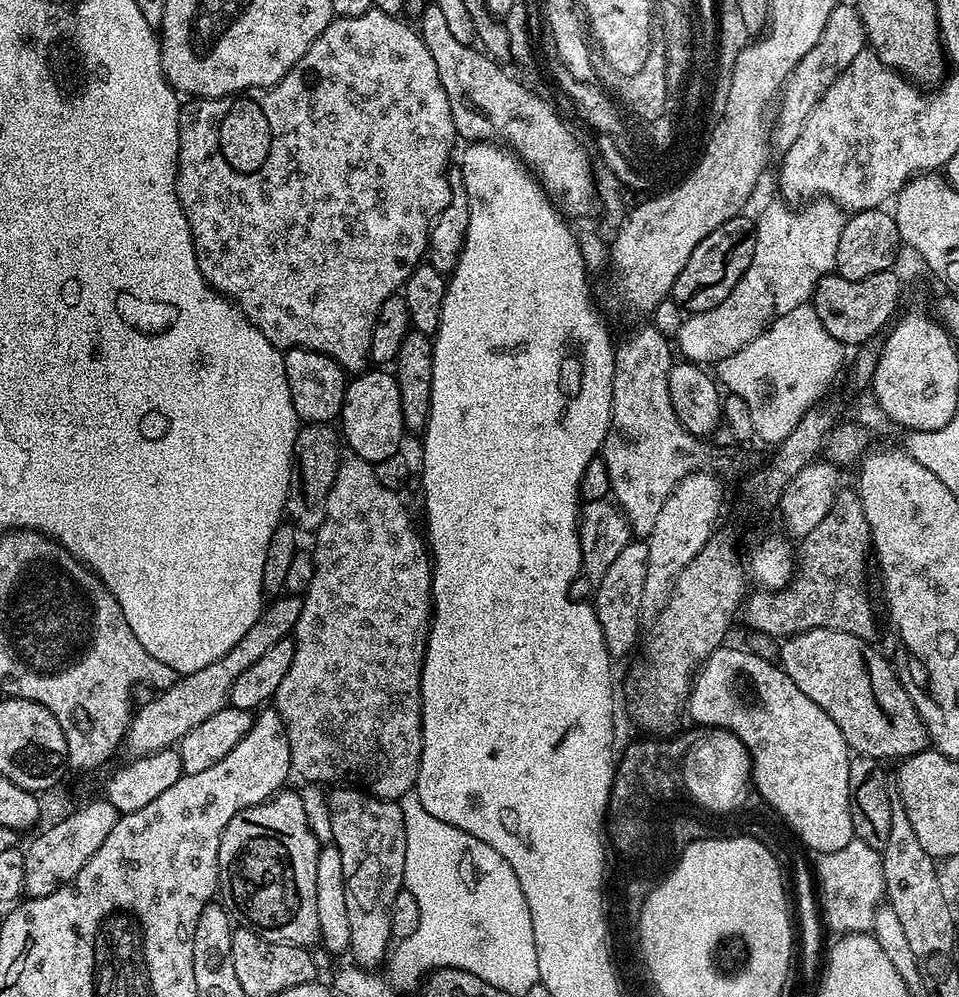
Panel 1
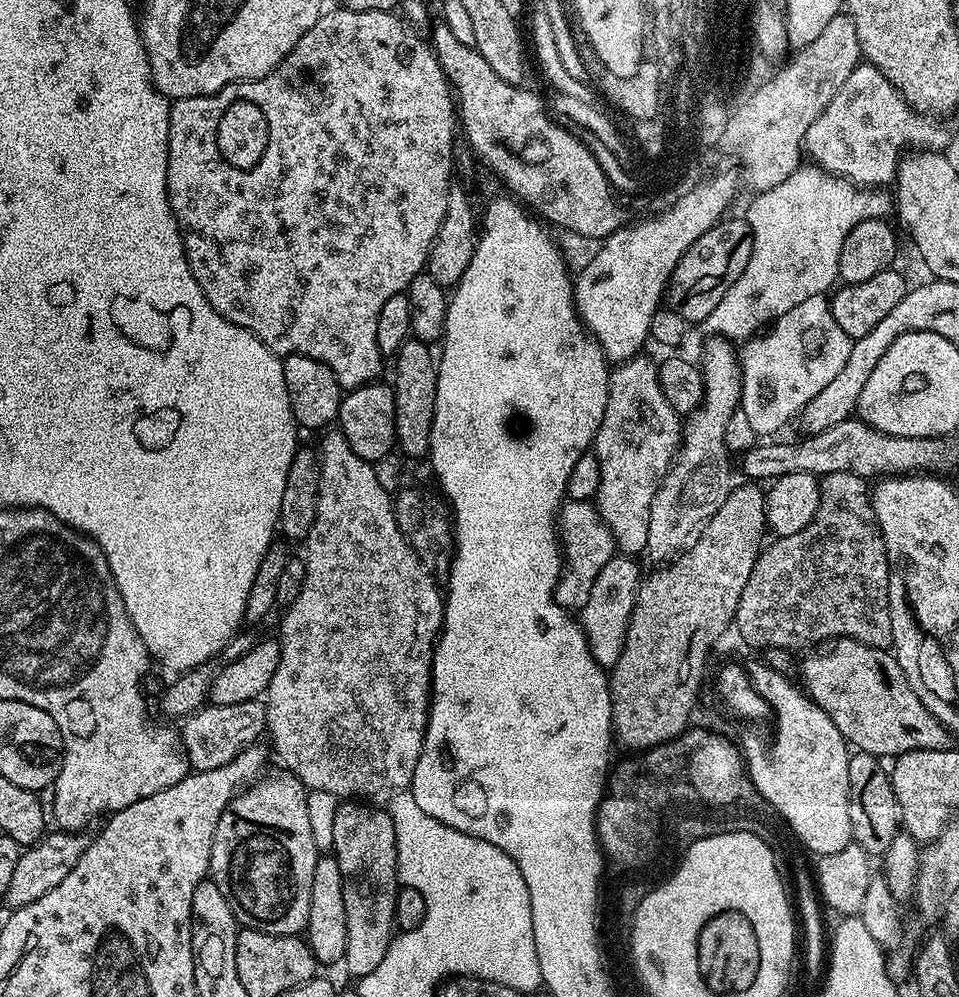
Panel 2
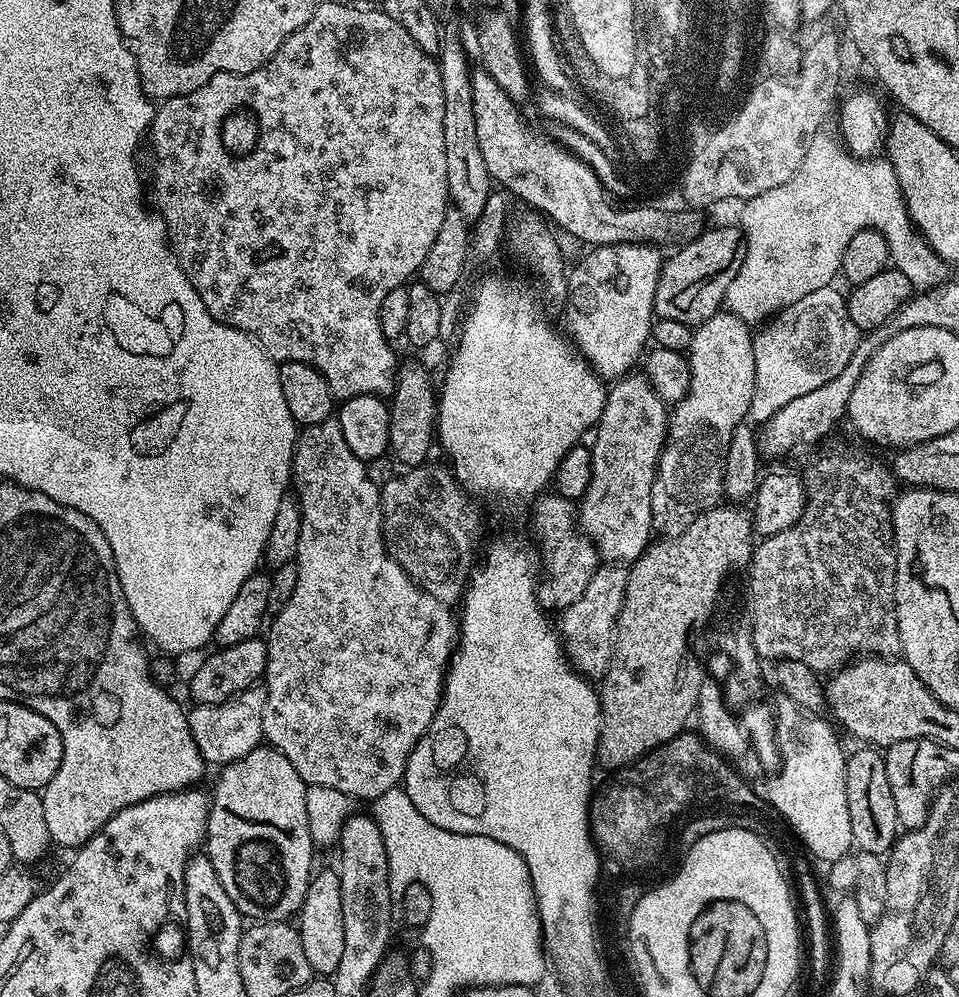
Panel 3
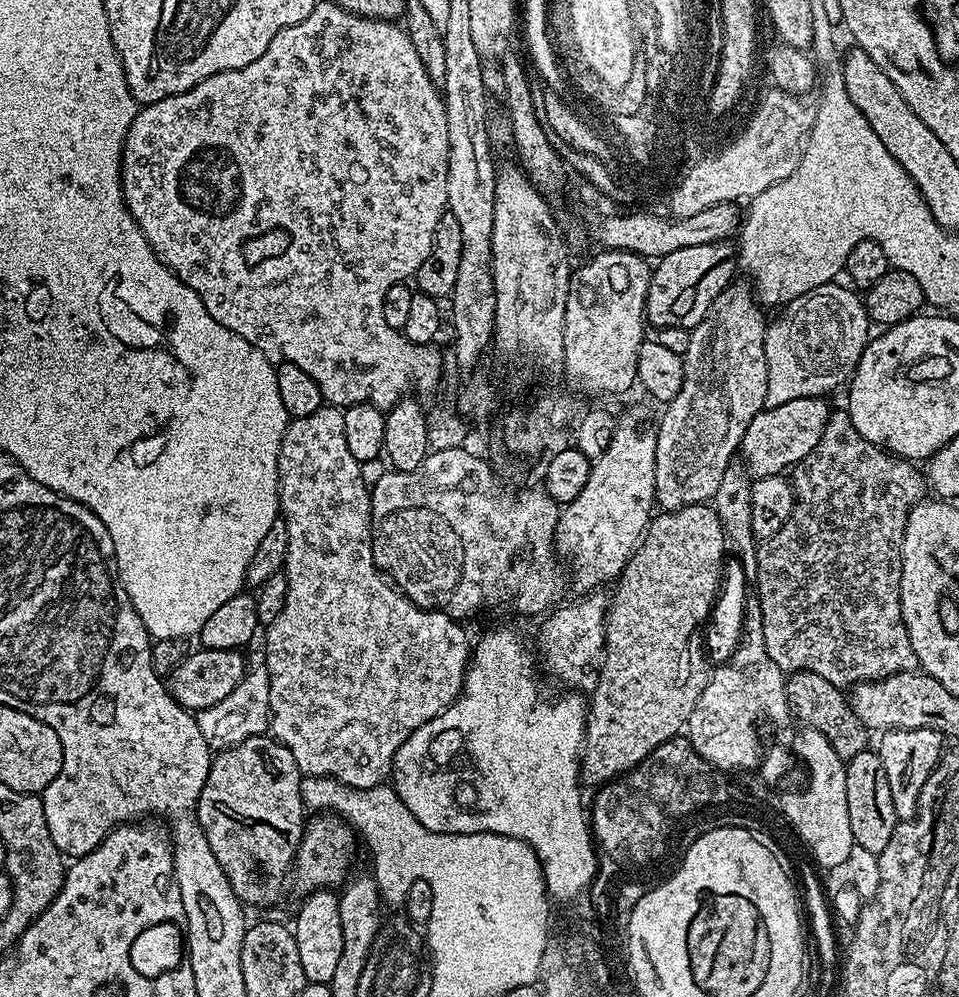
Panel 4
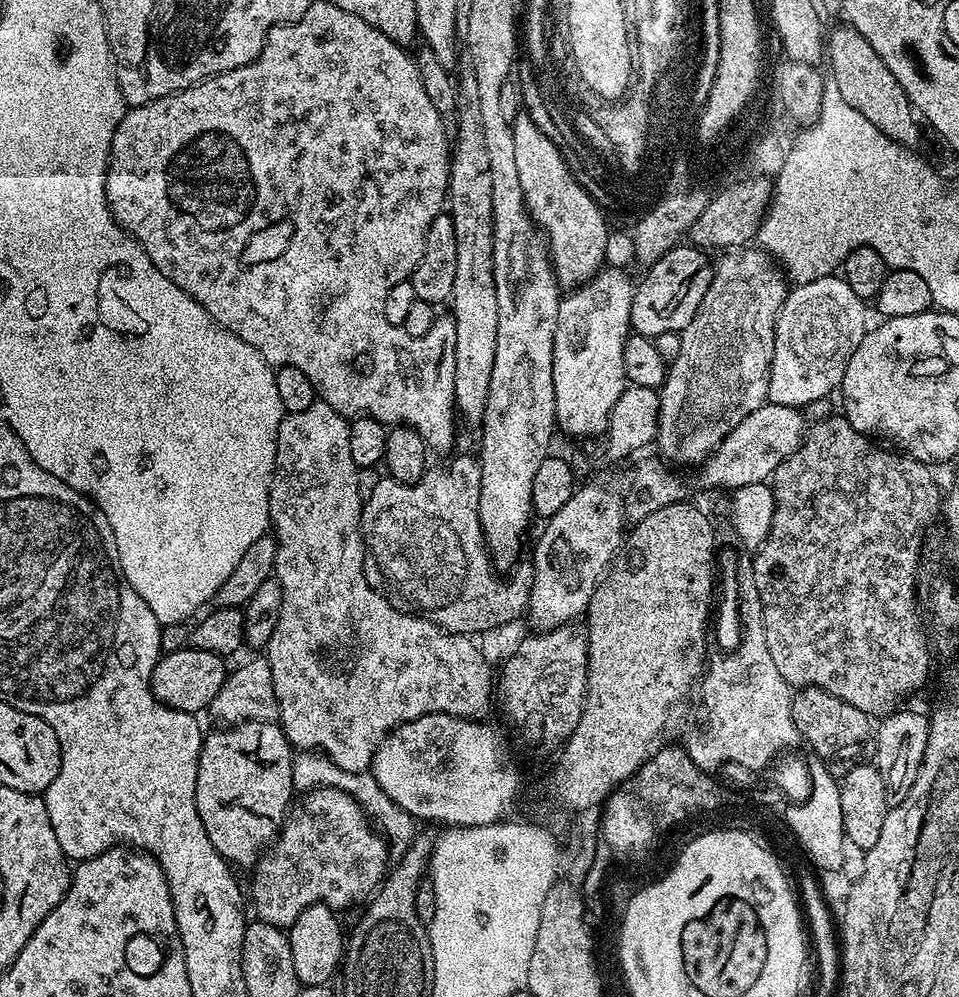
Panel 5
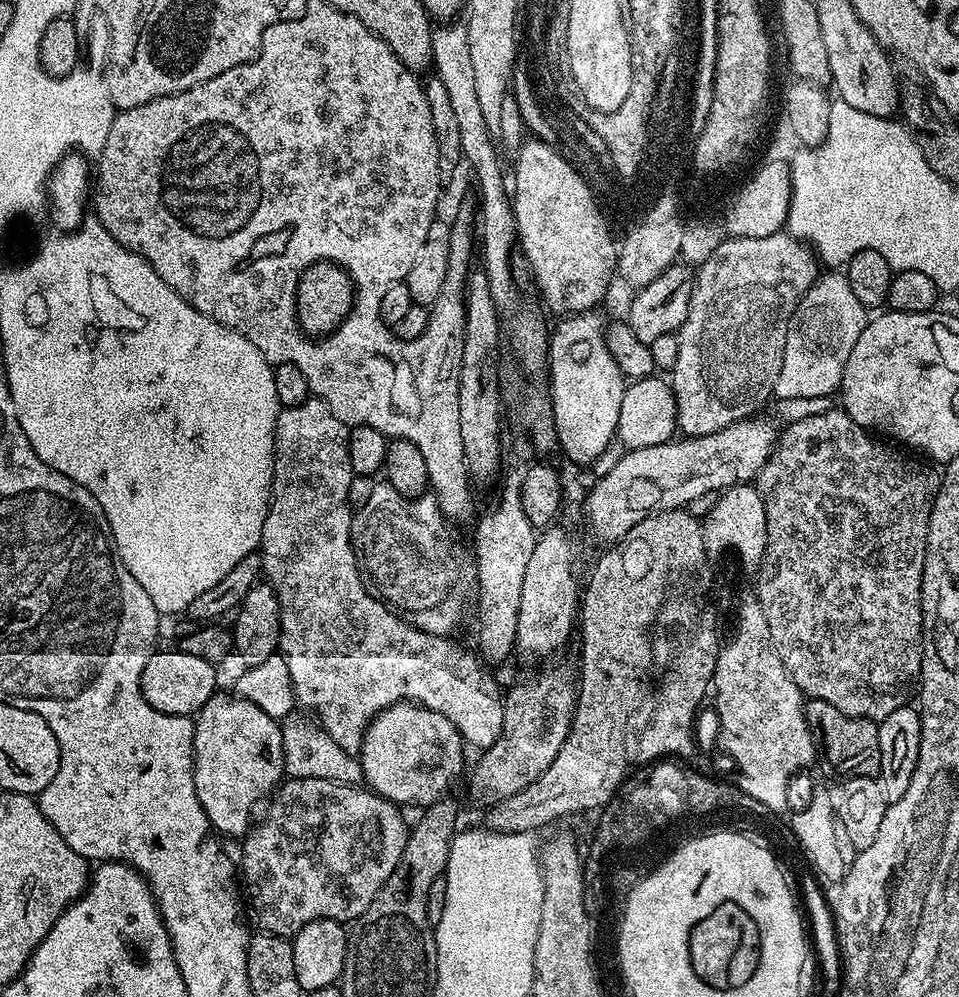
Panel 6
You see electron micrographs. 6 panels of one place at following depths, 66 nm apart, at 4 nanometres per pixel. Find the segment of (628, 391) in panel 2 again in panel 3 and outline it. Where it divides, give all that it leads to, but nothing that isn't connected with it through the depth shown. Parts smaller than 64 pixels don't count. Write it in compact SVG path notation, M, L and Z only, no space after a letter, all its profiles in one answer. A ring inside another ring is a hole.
M629 374L620 377L608 388L608 397L604 403L604 409L600 415L600 423L595 425L596 441L590 444L592 449L592 473L590 474L590 486L586 486L586 494L578 502L578 527L585 536L592 537L592 543L595 544L597 552L600 553L600 559L604 562L614 564L631 565L632 561L638 559L648 549L648 545L654 536L652 527L652 511L650 510L650 490L656 481L656 468L660 464L660 451L664 448L664 439L668 437L668 421L670 419L669 409L660 395L653 390L652 383L648 381L647 376L643 374Z

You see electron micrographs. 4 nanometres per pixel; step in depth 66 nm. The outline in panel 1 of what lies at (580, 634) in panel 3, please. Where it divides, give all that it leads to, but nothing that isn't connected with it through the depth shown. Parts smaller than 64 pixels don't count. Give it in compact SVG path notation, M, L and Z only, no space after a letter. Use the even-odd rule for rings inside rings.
M633 539L614 558L610 570L597 581L596 600L594 607L599 624L603 628L604 637L607 640L607 650L613 659L620 660L630 649L640 640L640 618L642 619L642 591L644 591L644 581L646 579L646 566L648 565L648 545L643 539Z

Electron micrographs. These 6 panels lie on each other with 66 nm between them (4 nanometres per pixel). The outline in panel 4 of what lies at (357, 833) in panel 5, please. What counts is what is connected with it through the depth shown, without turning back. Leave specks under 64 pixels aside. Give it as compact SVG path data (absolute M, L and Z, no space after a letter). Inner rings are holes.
M313 815L304 825L304 833L290 873L291 883L296 883L300 894L339 889L353 871L351 868L356 860L356 840L358 842L358 836L352 825L341 816Z

